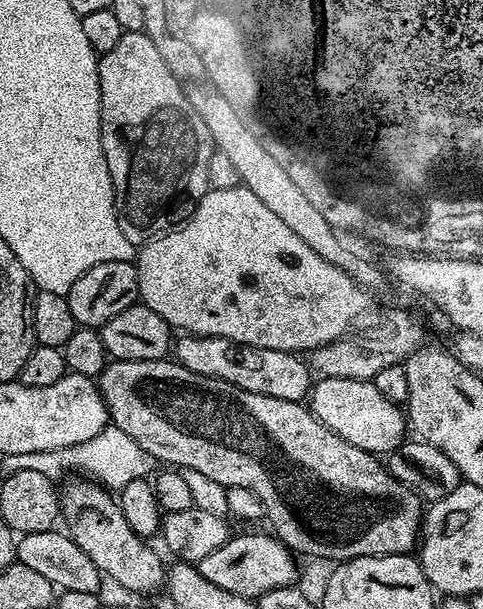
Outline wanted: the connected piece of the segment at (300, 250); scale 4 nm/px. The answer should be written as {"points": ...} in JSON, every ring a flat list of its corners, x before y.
{"points":[[242,185,226,190,208,190,201,197,201,201,193,207,191,217,186,218,176,228,140,247,135,258,135,265,139,276,140,301,147,308,151,308,151,312,159,312,159,316,163,316,163,320,167,320,170,328,177,329,178,326,186,335,198,334,212,338,226,338,232,342,247,344,255,348,275,348,283,352,312,352,337,338,345,337,350,333,352,326,349,325,365,310,367,291,359,284,355,284,355,280,351,280,351,276,347,276,347,272,343,272,335,264,329,264,327,260,323,260,323,256,319,256,314,249,307,248,307,244,303,244,303,240,299,240,299,236,295,236,295,232,291,232,291,228,287,228,287,224,283,224,283,220,279,220,279,216,274,216,261,203,259,196,255,196,255,192,251,192]]}

